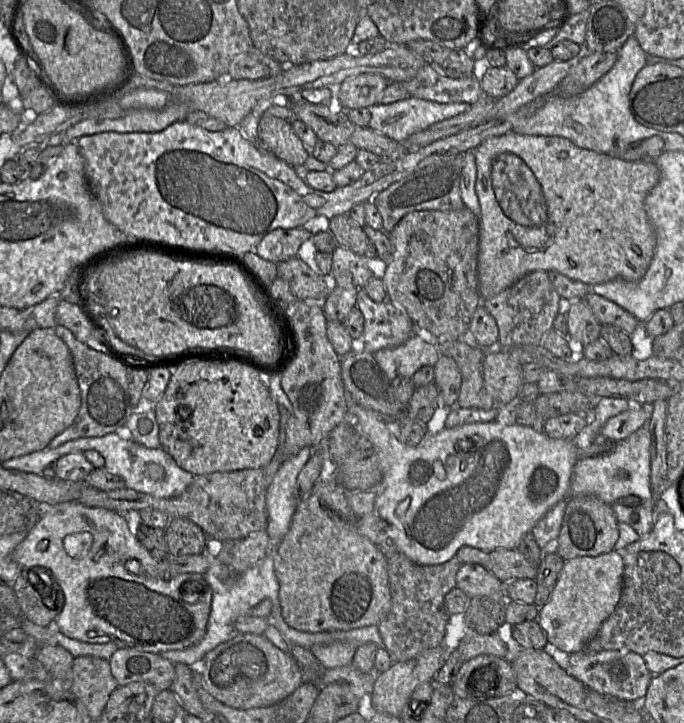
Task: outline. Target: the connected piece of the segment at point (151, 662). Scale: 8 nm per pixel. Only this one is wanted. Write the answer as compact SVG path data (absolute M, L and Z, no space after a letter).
M119 648L108 661L119 686L147 682L159 691L171 690L175 664L160 654Z

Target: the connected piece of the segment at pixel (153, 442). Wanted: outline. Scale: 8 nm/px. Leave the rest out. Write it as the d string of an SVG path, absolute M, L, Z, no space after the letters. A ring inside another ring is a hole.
M144 405L131 414L126 422L133 435L133 441L147 448L155 449L161 446L159 426L156 420L154 405Z

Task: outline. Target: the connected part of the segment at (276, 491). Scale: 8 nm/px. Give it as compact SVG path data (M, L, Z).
M303 447L295 455L284 459L269 484L266 493L267 525L266 532L271 539L282 539L288 531L298 500L294 496L297 476L311 455L315 447Z

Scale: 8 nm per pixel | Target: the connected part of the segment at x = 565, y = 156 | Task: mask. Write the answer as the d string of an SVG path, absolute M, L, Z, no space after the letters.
M513 131L485 140L475 149L475 160L477 168L475 191L481 207L477 269L482 301L496 296L521 277L536 270L554 270L590 286L616 279L635 282L646 274L656 247L656 234L645 210L645 198L660 178L660 170L654 160L625 161L608 154L579 148L564 137L523 135Z

